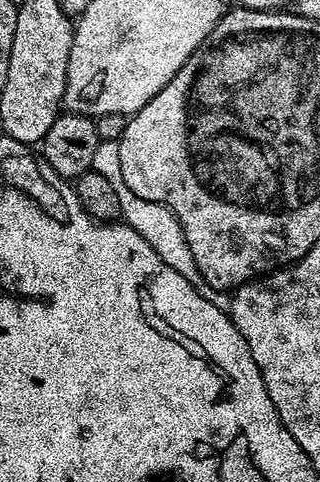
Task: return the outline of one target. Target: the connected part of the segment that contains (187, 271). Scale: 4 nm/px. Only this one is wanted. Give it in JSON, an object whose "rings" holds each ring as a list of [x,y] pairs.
{"rings":[[[116,141],[101,142],[95,151],[92,172],[103,175],[103,179],[107,179],[107,183],[111,183],[111,187],[115,187],[115,195],[119,195],[124,224],[139,231],[139,235],[143,235],[143,239],[147,239],[151,251],[155,251],[155,255],[159,255],[159,259],[163,259],[163,263],[167,263],[167,267],[179,271],[179,275],[183,275],[183,279],[187,279],[187,283],[197,286],[199,295],[203,295],[203,299],[207,299],[207,303],[215,303],[215,307],[229,310],[233,302],[232,296],[226,290],[216,289],[205,284],[203,275],[191,255],[191,247],[187,247],[183,227],[174,213],[163,203],[155,203],[151,199],[139,199],[139,195],[135,195],[135,191],[131,191],[131,187],[127,187],[127,183],[123,183],[123,175],[119,171],[119,151]]]}

